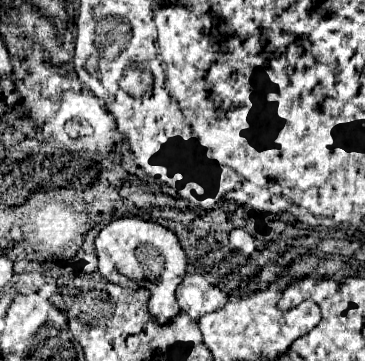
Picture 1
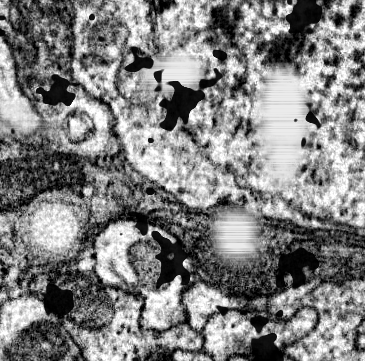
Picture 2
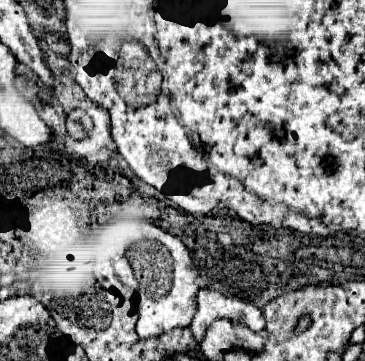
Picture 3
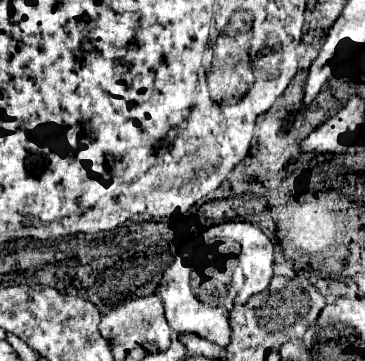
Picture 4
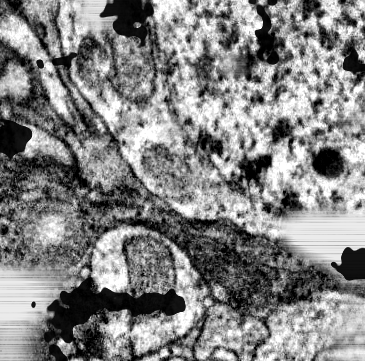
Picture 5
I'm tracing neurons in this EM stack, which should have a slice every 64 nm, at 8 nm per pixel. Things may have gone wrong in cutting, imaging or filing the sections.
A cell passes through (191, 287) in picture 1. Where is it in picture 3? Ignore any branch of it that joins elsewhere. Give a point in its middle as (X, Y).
(212, 305)

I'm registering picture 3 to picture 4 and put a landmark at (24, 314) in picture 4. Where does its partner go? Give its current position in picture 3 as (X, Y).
(340, 314)

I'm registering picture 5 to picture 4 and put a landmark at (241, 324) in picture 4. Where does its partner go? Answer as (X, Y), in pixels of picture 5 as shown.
(123, 324)

